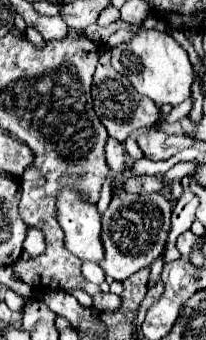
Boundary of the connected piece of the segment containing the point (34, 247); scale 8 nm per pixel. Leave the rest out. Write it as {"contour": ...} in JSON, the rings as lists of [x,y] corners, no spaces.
{"contour":[[[28,229],[26,241],[24,241],[24,251],[30,257],[38,257],[44,253],[44,235],[38,229]]]}

